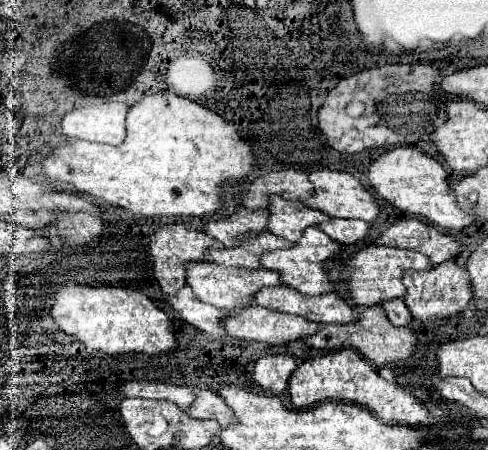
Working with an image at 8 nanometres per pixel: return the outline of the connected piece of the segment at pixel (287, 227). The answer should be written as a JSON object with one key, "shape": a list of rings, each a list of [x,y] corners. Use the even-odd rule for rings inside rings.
{"shape":[[[279,194],[269,196],[267,210],[269,210],[267,230],[271,230],[273,234],[277,234],[293,244],[299,240],[299,234],[303,232],[303,228],[315,226],[323,220],[329,220],[327,214],[313,210],[301,202],[285,200]]]}

